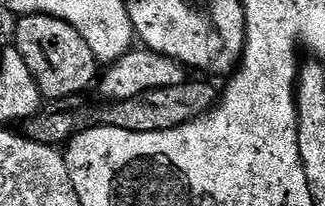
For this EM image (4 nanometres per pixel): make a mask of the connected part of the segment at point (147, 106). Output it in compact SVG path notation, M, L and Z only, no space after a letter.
M187 80L168 88L149 90L140 96L132 96L128 100L119 102L109 100L98 100L98 103L85 102L87 99L82 96L68 98L39 110L36 116L32 116L25 122L24 134L33 142L58 148L69 143L74 135L81 134L83 130L89 130L91 126L124 128L128 132L164 132L172 128L180 128L214 109L220 97L219 87L216 88L210 83L213 81L202 81L206 82Z

